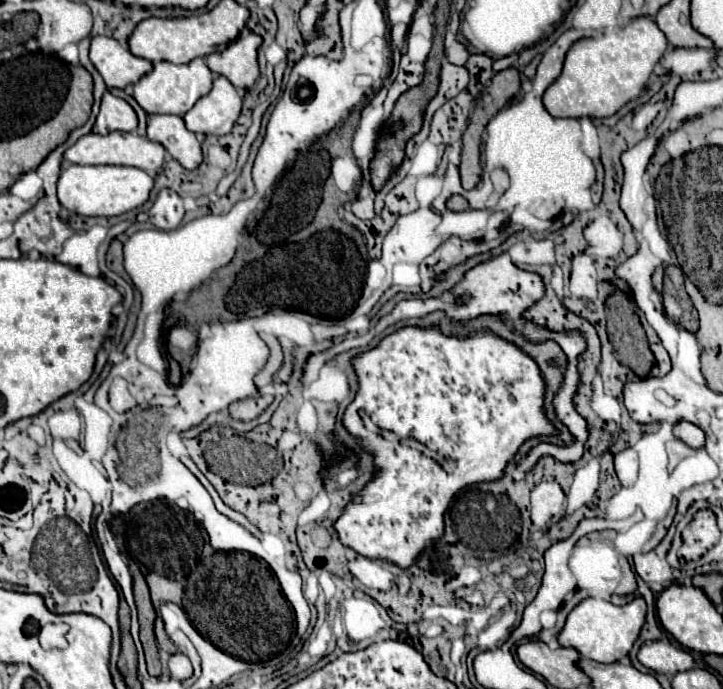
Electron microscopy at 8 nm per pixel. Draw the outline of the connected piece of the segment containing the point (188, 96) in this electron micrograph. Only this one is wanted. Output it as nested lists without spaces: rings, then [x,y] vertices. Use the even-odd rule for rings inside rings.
[[[195,58],[187,64],[171,64],[171,62],[155,62],[153,70],[145,74],[137,84],[133,98],[147,114],[175,114],[183,116],[187,110],[193,108],[193,104],[205,96],[211,90],[213,84],[213,72],[205,64],[203,58]]]

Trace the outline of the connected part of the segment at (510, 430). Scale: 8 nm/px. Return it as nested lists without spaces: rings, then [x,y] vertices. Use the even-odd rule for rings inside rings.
[[[407,326],[387,338],[383,338],[379,348],[373,348],[361,356],[357,356],[353,360],[355,370],[359,374],[359,392],[355,396],[355,400],[347,406],[345,416],[343,416],[343,424],[345,428],[353,434],[361,438],[361,444],[365,450],[375,454],[375,464],[379,468],[377,478],[373,478],[355,498],[355,502],[351,502],[345,512],[339,516],[339,520],[335,522],[335,530],[339,540],[353,548],[355,552],[367,556],[367,558],[381,558],[381,560],[391,560],[401,568],[407,568],[415,562],[415,558],[435,540],[439,540],[443,536],[443,514],[451,502],[451,498],[465,488],[467,484],[477,484],[477,482],[485,482],[485,480],[495,480],[503,476],[505,464],[515,456],[517,448],[533,436],[547,436],[547,434],[557,434],[557,430],[551,426],[551,422],[545,418],[543,414],[543,392],[545,392],[545,384],[543,378],[539,374],[539,366],[525,356],[517,346],[493,336],[491,332],[481,332],[473,338],[465,338],[465,340],[457,340],[457,338],[447,338],[441,334],[441,330],[437,328],[429,328],[429,330],[419,330],[413,326]]]

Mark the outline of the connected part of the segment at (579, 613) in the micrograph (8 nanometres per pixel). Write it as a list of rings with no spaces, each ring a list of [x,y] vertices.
[[[637,596],[633,602],[625,606],[613,606],[611,602],[605,600],[585,598],[569,612],[565,628],[561,630],[557,640],[561,646],[575,648],[583,658],[611,664],[629,654],[643,624],[645,624],[645,600],[641,596]]]

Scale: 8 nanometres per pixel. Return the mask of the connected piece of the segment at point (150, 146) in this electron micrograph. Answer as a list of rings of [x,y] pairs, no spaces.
[[[111,132],[107,136],[101,134],[87,134],[79,138],[67,152],[65,160],[73,164],[115,164],[115,166],[133,166],[145,172],[157,172],[165,160],[165,148],[149,138],[141,138],[133,132]]]

